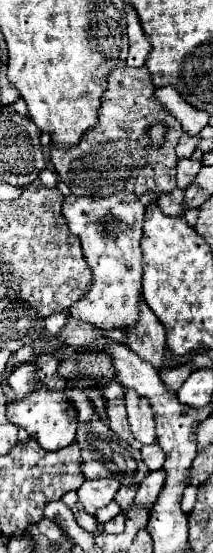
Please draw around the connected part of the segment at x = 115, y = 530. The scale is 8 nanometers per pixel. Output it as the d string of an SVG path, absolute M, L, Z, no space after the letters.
M120 512L110 522L104 524L104 532L108 532L108 534L120 534L120 532L124 532L124 520L126 520L126 516Z

